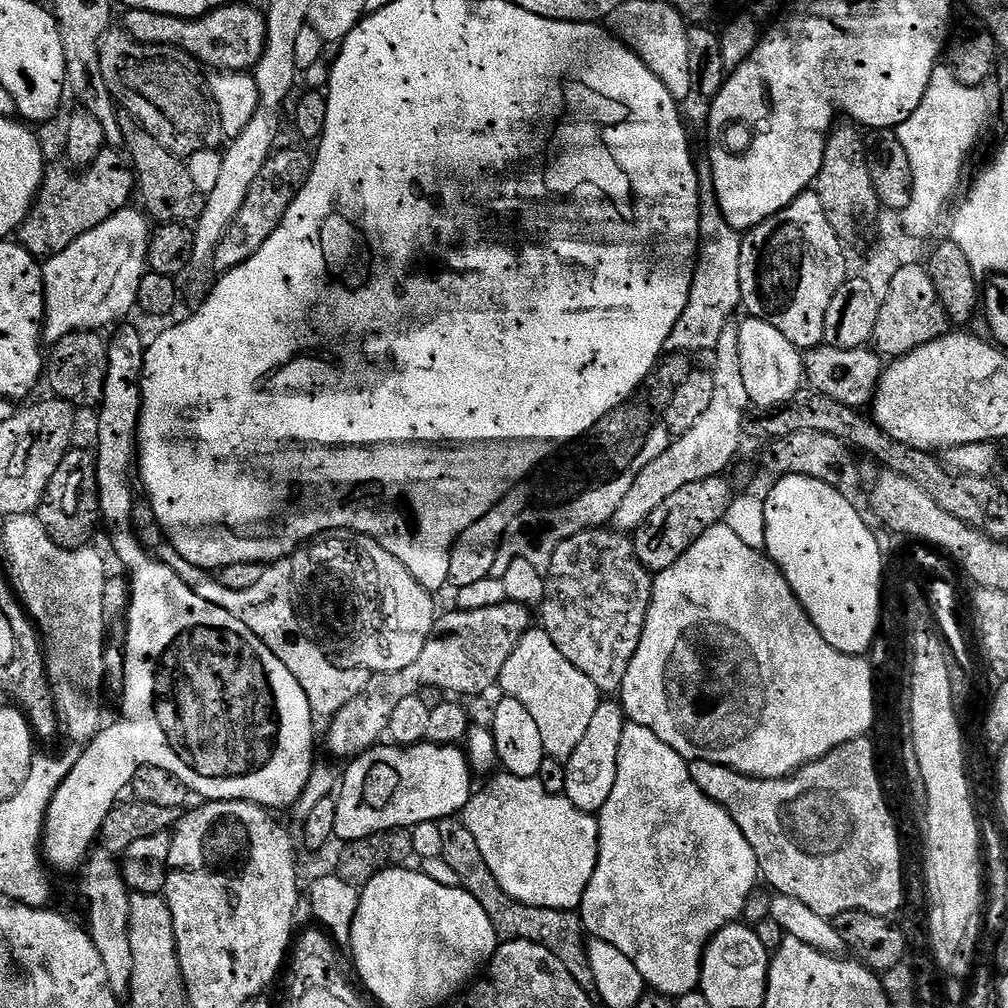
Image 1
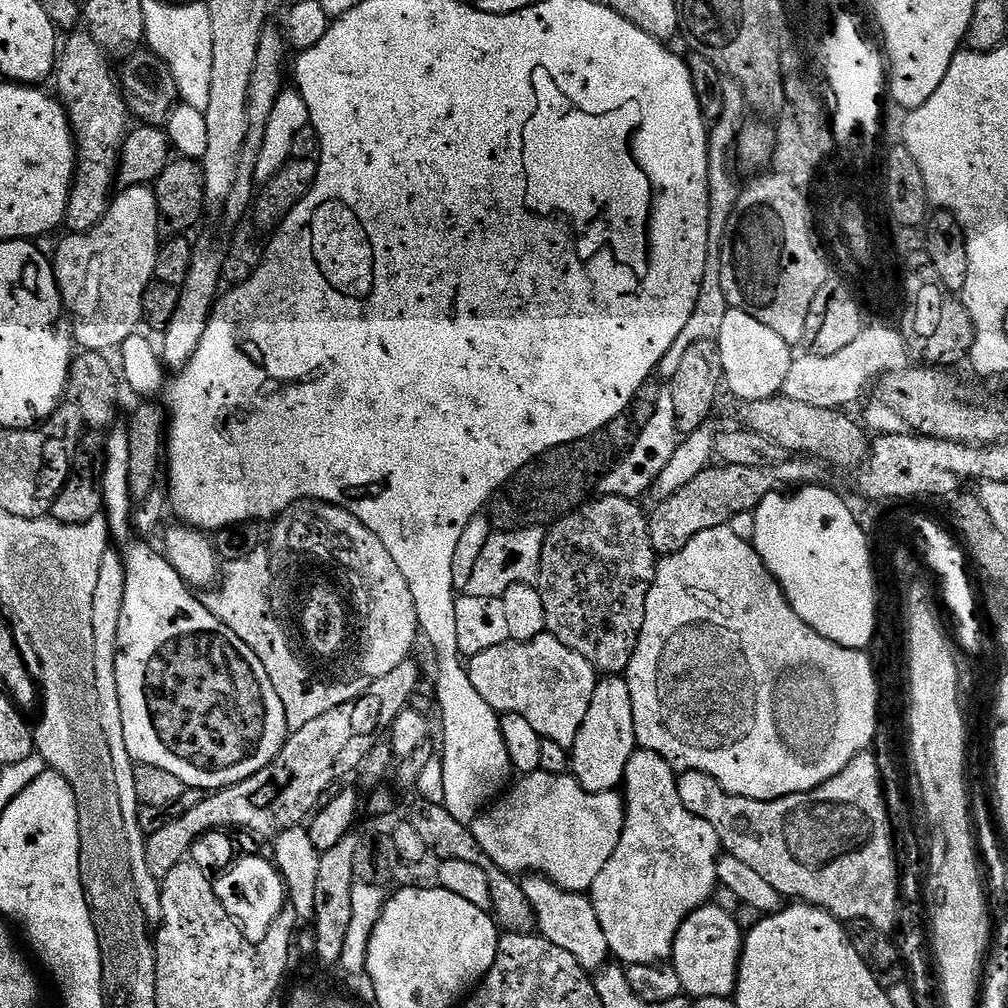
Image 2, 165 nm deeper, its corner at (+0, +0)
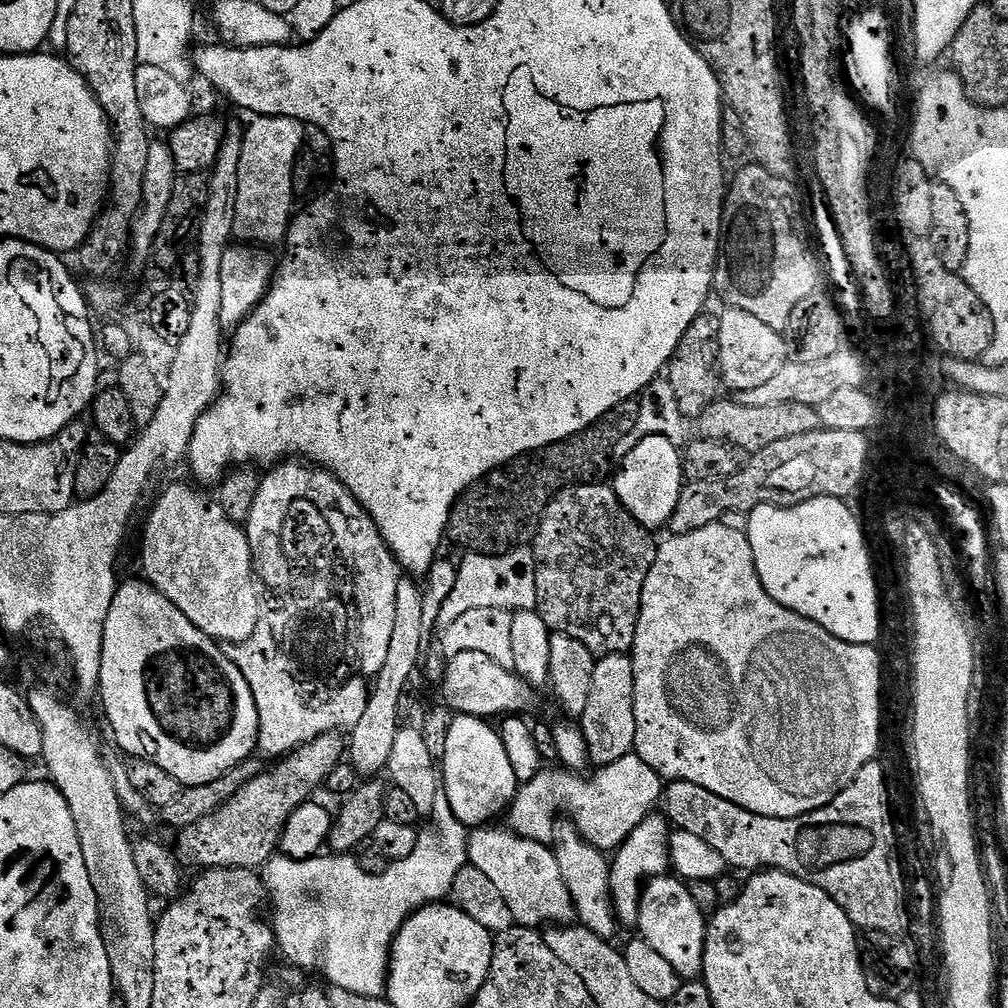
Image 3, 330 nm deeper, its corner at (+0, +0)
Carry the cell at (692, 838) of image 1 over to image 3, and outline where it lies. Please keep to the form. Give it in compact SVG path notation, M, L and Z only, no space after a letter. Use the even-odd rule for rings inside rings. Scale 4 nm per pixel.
M651 814L636 827L628 839L620 845L610 864L612 877L610 890L612 891L612 908L616 912L616 919L621 925L635 925L640 913L640 894L642 885L649 878L665 875L670 868L668 842L670 839L670 824L663 815Z

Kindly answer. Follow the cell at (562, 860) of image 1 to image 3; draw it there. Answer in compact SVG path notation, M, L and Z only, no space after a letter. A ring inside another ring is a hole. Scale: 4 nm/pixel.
M635 754L597 767L593 776L570 772L560 766L552 767L556 768L549 772L548 769L541 770L529 784L520 784L506 813L506 824L511 831L540 844L553 843L558 831L556 815L565 812L572 819L569 820L571 827L579 832L581 838L601 852L611 853L619 849L628 835L653 813L655 808L652 807L661 803L666 787L658 773Z

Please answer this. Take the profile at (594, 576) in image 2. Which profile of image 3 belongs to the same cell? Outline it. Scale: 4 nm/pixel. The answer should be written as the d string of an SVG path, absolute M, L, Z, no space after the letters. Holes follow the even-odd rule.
M597 482L594 484L575 484L573 488L564 488L561 490L551 502L544 505L540 523L535 525L534 532L536 532L536 537L530 541L530 547L534 554L534 558L536 559L535 611L539 612L542 622L546 622L549 633L569 636L578 642L582 642L582 646L586 646L586 650L590 650L592 655L597 658L601 656L613 656L619 652L625 654L631 653L634 634L636 633L638 618L640 617L642 586L646 582L646 578L650 574L650 570L656 561L658 540L655 540L655 538L652 537L655 535L653 535L649 529L641 526L641 524L639 524L634 517L626 511L622 506L622 502L617 498L616 491L604 482Z

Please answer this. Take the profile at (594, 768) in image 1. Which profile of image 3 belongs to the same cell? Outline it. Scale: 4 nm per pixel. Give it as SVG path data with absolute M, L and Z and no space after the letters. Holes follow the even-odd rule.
M619 652L597 659L594 678L590 682L590 702L586 702L586 710L579 717L578 727L584 732L588 759L593 765L613 764L635 749L634 666L631 655Z

